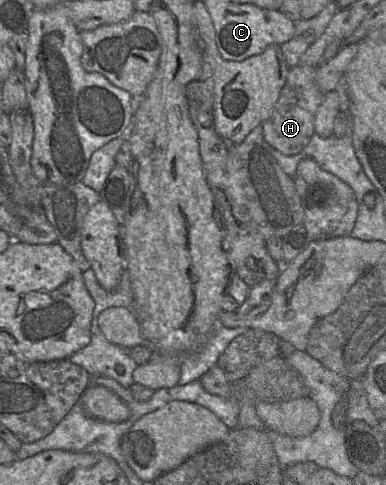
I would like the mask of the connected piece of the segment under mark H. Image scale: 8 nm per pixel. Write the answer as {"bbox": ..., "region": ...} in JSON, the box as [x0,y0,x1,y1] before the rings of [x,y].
{"bbox":[262,64,324,155],"region":[[[297,64],[290,68],[273,112],[262,124],[264,142],[284,155],[300,153],[315,133],[314,119],[324,95],[316,82],[316,66]]]}

